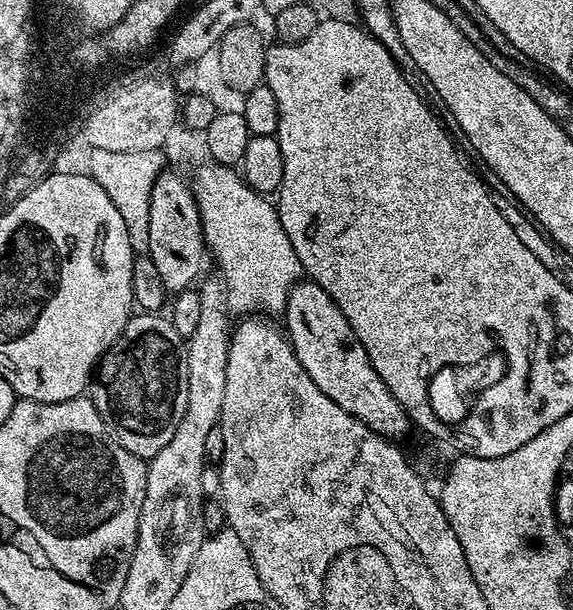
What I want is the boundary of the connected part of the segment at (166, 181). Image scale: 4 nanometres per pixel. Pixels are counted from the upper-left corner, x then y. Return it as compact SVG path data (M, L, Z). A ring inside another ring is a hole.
M163 173L152 189L149 202L149 259L155 261L159 277L163 277L166 292L187 291L202 278L201 266L207 261L204 230L200 209L197 208L193 188L173 173Z

